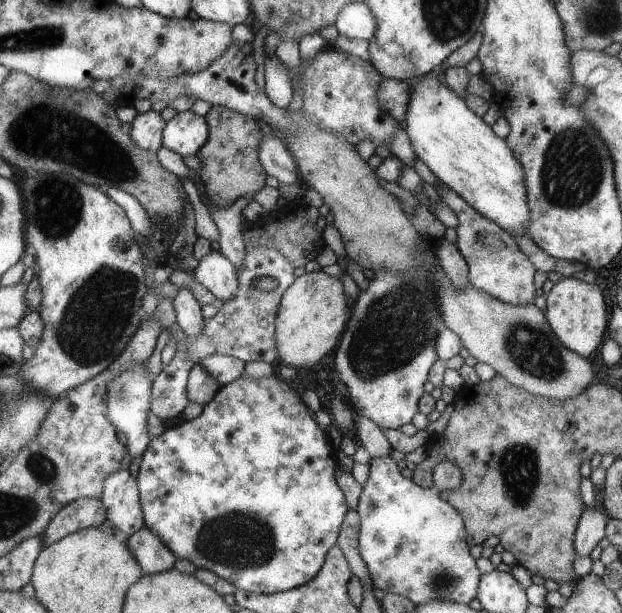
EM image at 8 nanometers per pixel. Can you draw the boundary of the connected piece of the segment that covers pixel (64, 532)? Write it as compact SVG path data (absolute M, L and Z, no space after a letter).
M79 498L68 503L51 520L51 525L40 535L43 549L51 547L60 539L85 528L106 525L106 511L97 498Z

